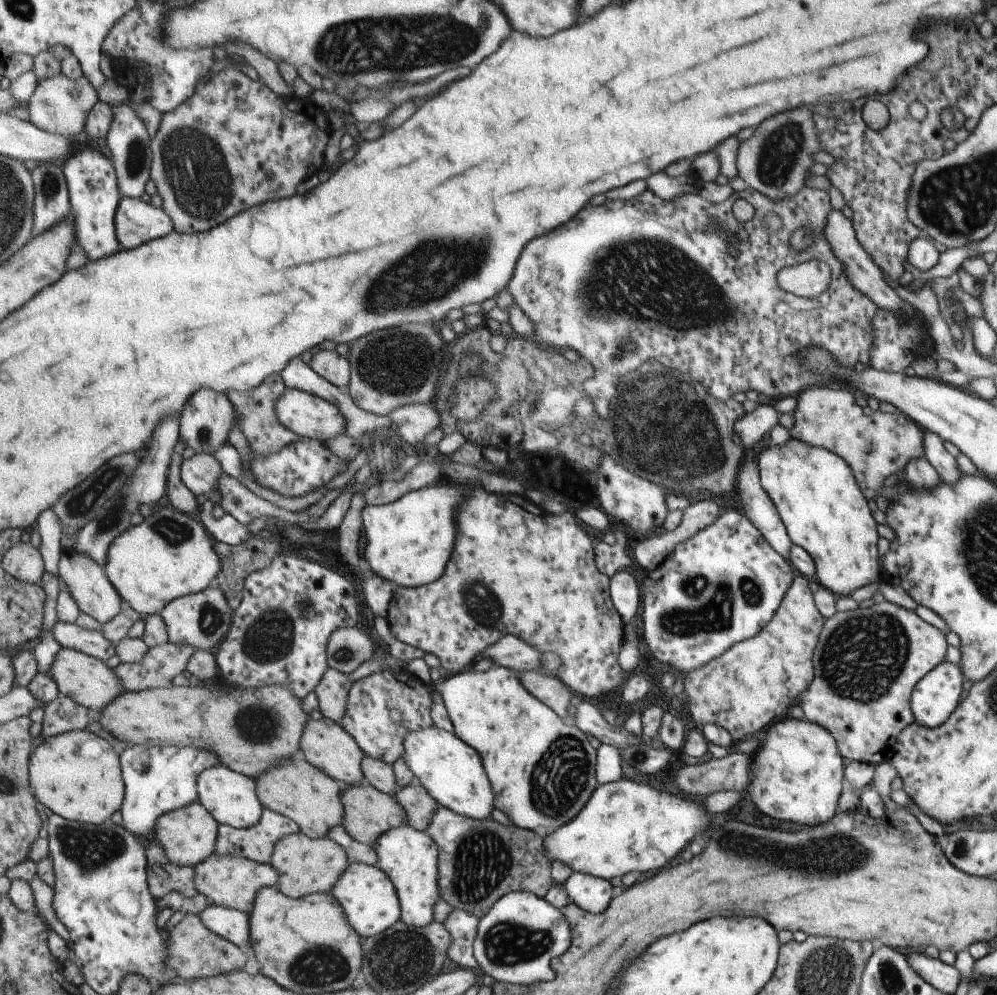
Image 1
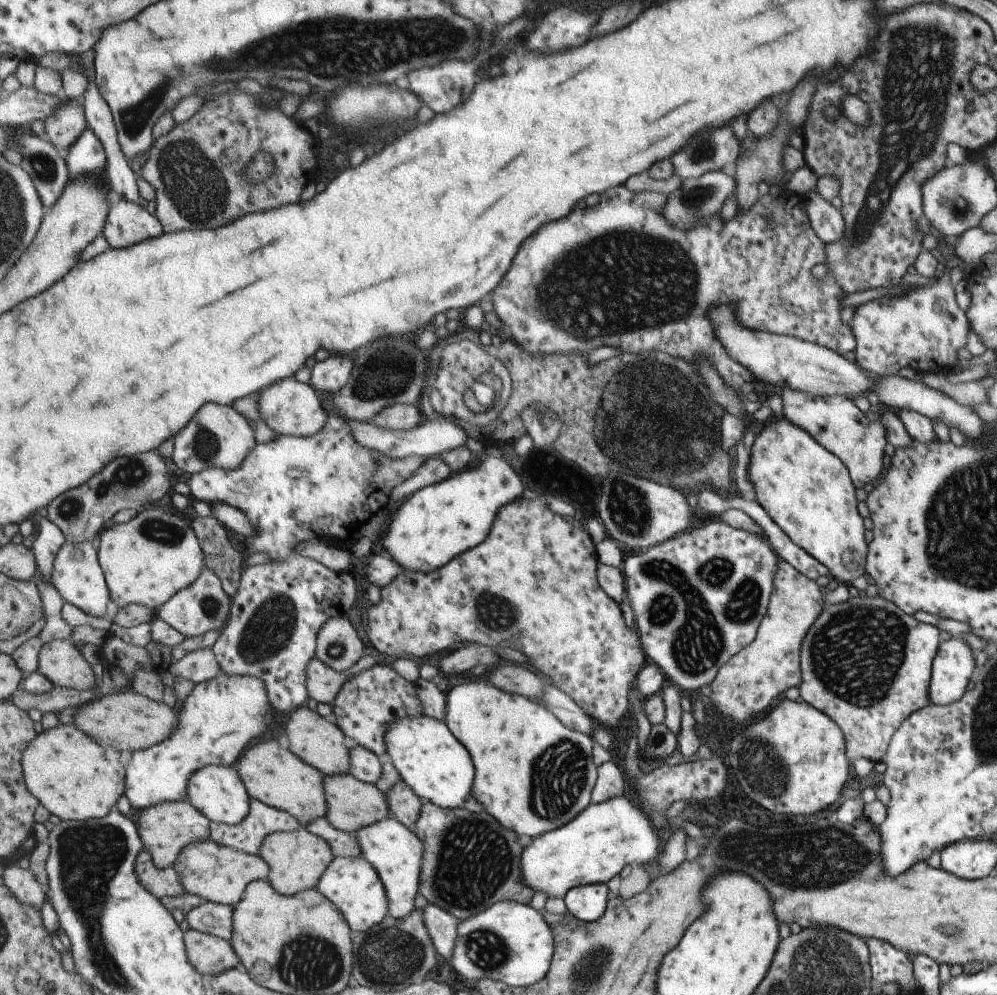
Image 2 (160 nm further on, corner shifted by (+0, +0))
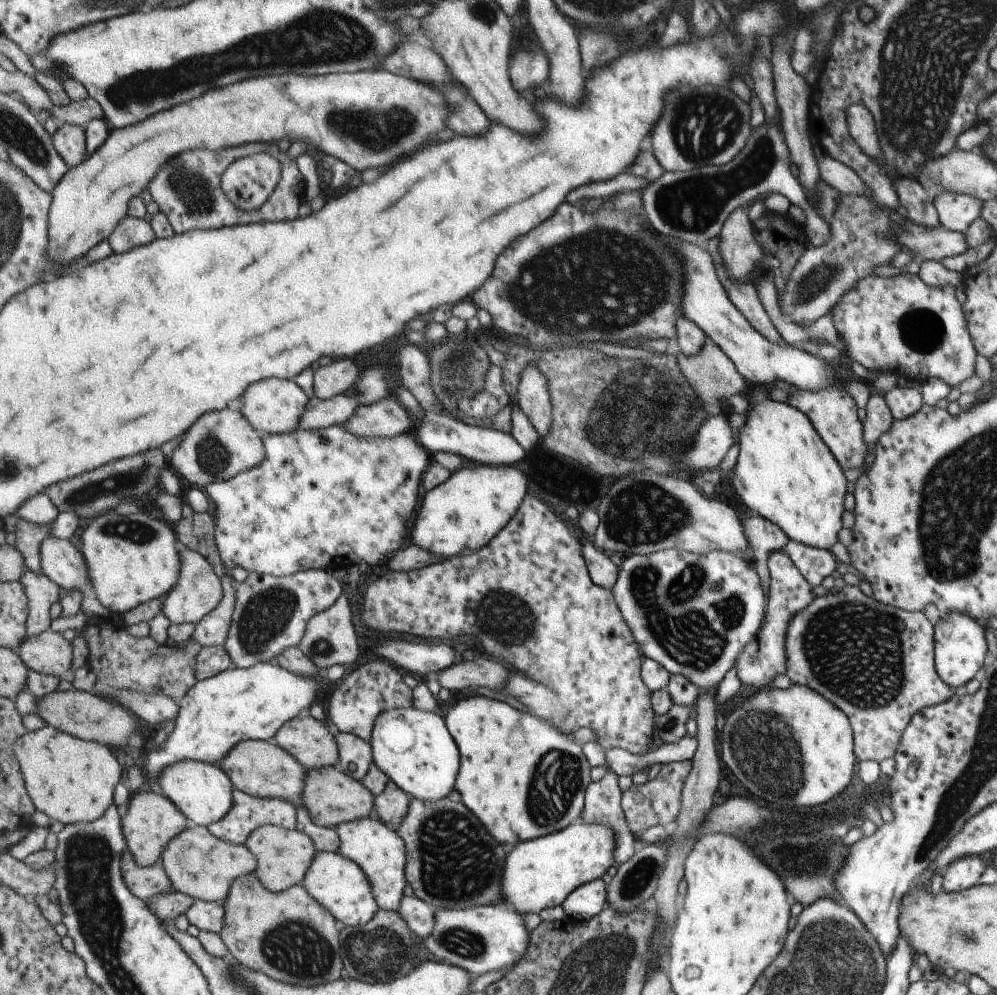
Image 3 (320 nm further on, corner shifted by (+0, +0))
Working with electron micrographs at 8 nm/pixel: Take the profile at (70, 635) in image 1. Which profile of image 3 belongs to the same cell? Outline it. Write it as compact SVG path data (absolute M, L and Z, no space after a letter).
M18 515L18 523L13 531L16 537L15 547L17 547L26 560L27 566L31 567L35 572L42 570L41 545L42 542L52 532L53 523L38 525Z

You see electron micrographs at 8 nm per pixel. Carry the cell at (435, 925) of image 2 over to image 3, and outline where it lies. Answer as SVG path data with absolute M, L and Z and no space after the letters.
M413 894L404 896L397 912L405 919L405 922L412 928L422 940L432 935L435 919L436 908L422 898Z

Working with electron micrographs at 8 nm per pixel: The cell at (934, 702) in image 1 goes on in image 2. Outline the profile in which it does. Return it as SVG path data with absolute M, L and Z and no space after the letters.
M960 635L942 640L930 666L930 703L946 705L961 698L975 676L974 656Z

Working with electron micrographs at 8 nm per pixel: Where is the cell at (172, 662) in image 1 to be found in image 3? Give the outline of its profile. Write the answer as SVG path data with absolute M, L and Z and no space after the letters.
M229 574L223 575L221 580L224 590L221 604L197 624L197 630L194 632L193 639L204 647L224 646L232 627L239 584Z

